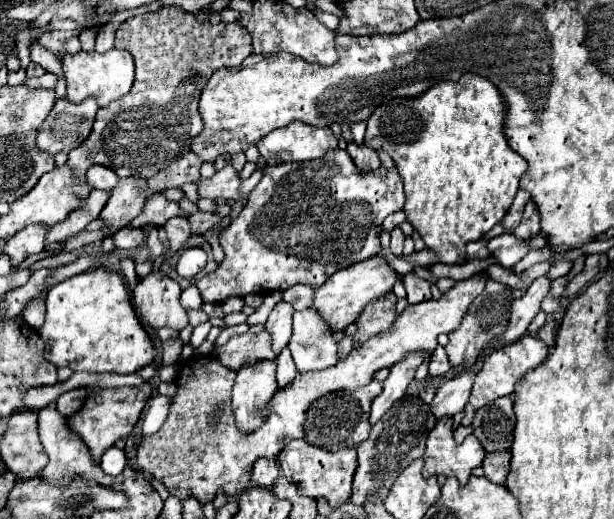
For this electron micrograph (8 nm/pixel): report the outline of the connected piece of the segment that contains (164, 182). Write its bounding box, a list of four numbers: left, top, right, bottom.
[148,151,202,193]

